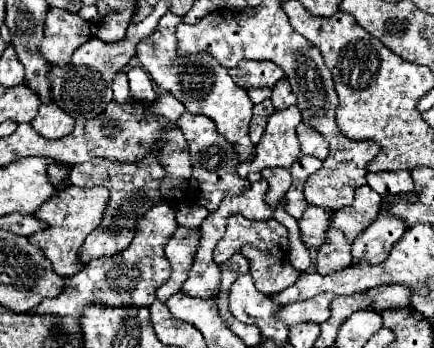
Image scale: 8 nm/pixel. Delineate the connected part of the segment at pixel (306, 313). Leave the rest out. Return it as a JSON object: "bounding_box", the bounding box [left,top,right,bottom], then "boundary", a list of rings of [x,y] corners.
{"bounding_box":[279,294,335,326],"boundary":[[[317,294],[317,298],[309,298],[305,302],[291,302],[279,310],[279,318],[293,326],[297,322],[325,322],[329,318],[329,306],[335,294]]]}

